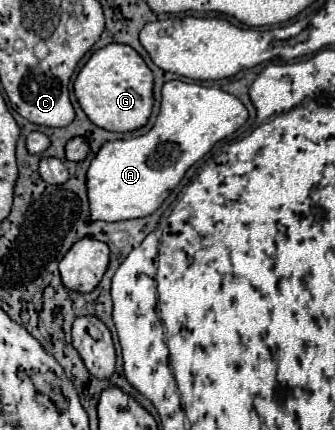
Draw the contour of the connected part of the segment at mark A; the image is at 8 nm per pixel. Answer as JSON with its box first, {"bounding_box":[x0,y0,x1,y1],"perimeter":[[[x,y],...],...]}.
{"bounding_box":[87,81,247,223],"perimeter":[[[167,81],[161,93],[161,111],[149,133],[133,139],[107,141],[91,161],[87,171],[87,197],[93,221],[113,223],[151,215],[195,161],[247,121],[243,103],[221,89]]]}

